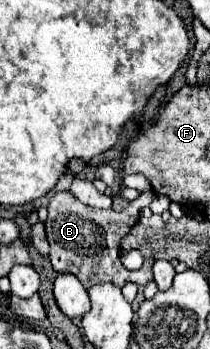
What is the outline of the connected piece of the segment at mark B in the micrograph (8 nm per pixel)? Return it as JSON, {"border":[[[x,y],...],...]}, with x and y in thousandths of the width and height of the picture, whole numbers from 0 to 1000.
{"border":[[[281,547],[233,576],[233,622],[214,633],[214,673],[243,702],[243,759],[271,782],[338,782],[357,788],[405,828],[433,828],[452,811],[538,811],[586,822],[595,811],[633,805],[633,782],[576,759],[567,702],[576,685],[614,668],[614,656],[652,639],[662,610],[681,593],[738,570],[729,547],[671,553],[643,576],[624,576],[624,599],[586,599],[576,610],[538,599],[443,599],[395,587],[357,559],[329,547]]]}

